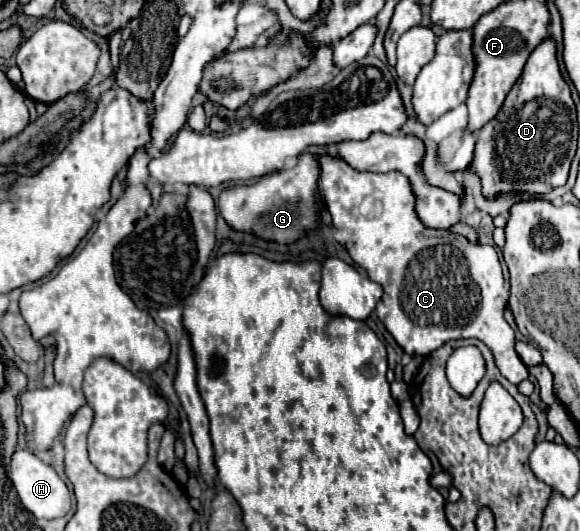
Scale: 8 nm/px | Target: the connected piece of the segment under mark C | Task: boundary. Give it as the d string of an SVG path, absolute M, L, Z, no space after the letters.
M330 156L320 158L320 168L320 196L328 212L332 214L334 226L354 232L354 238L346 242L346 250L352 256L352 260L368 272L370 280L378 282L384 288L384 294L376 304L376 314L380 322L386 326L386 330L394 336L394 340L402 346L402 350L410 356L428 356L430 352L438 350L450 340L478 338L490 348L494 362L504 378L508 378L512 384L520 384L522 380L526 380L530 372L516 354L514 330L504 320L504 310L508 306L510 294L504 286L496 250L492 246L472 244L464 236L452 234L450 230L426 228L416 216L416 198L412 194L410 182L400 172L358 172L350 168L344 160Z

